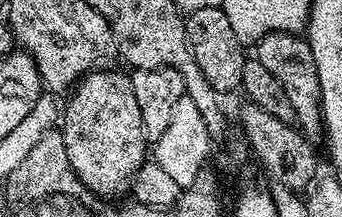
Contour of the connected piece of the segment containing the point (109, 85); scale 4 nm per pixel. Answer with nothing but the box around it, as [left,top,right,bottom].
[59,67,147,199]

